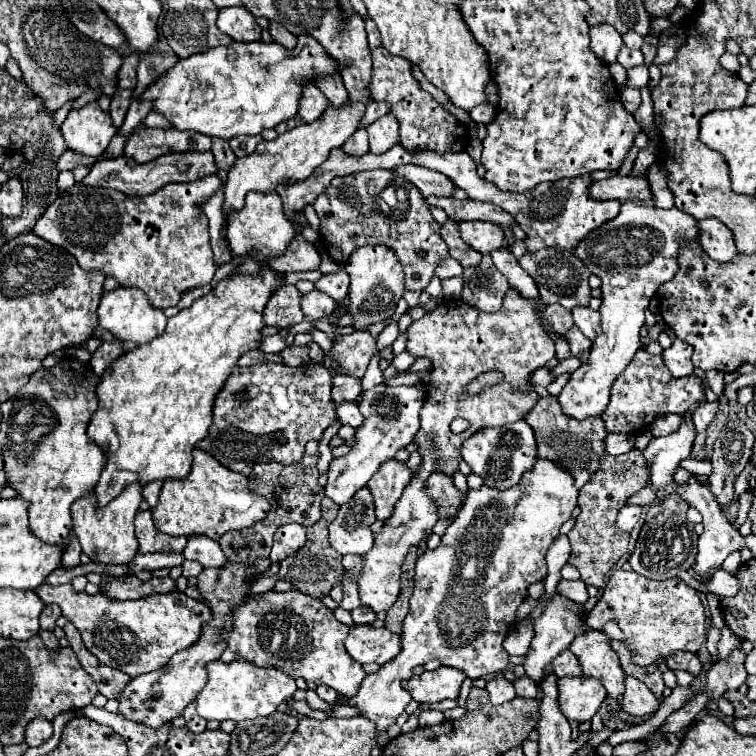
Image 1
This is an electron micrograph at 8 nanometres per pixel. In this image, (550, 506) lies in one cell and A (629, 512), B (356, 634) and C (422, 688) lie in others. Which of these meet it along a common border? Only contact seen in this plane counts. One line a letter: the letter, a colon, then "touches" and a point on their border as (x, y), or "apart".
A: apart
B: touches (397, 654)
C: touches (406, 690)

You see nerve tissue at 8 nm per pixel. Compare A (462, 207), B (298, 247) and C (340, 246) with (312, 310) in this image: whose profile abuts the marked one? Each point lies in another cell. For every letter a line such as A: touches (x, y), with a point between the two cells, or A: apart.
A: apart
B: apart
C: apart

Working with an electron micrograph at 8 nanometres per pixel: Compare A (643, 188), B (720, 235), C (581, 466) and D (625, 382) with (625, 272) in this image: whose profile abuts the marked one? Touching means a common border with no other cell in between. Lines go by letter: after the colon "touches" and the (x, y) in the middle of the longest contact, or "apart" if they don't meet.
A: touches (631, 201)
B: touches (697, 229)
C: touches (573, 417)
D: touches (615, 380)

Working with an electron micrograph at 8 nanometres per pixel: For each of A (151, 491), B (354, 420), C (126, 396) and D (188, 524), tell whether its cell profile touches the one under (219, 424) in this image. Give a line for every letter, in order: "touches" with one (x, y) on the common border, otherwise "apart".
A: apart
B: touches (336, 413)
C: touches (213, 406)
D: touches (221, 463)

